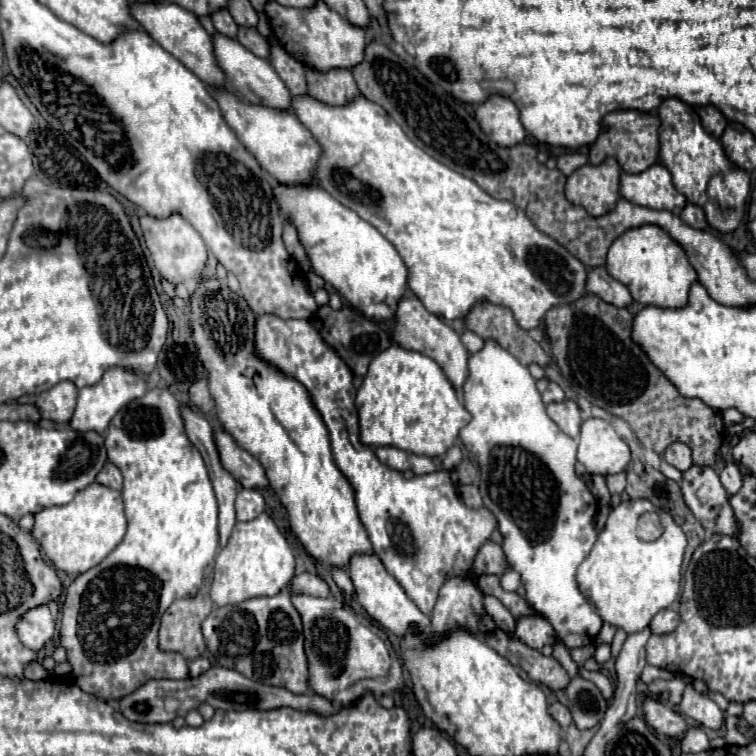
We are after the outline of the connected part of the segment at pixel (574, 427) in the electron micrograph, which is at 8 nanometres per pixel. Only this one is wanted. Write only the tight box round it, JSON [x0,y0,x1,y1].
[546,400,582,438]

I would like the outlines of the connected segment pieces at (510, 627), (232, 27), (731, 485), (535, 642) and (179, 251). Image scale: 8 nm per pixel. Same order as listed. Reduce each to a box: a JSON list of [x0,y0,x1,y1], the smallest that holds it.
[[484,596,516,634],[212,10,238,38],[720,462,742,496],[518,616,556,650],[140,214,208,284]]

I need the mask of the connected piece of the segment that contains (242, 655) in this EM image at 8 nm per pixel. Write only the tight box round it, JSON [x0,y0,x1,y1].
[202,588,308,694]

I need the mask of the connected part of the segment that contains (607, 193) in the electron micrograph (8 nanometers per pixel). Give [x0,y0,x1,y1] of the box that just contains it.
[566,158,622,216]

